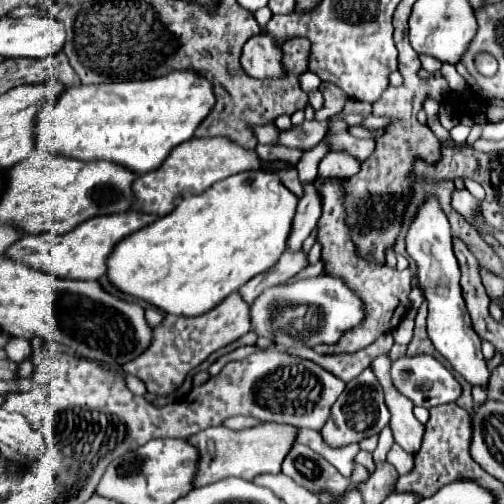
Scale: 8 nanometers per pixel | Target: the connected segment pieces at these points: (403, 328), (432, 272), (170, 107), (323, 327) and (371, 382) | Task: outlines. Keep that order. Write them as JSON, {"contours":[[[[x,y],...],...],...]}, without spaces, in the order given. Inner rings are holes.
{"contours":[[[[402,320],[392,331],[396,343],[407,345],[413,337],[414,321]]],[[[429,195],[419,205],[415,219],[407,229],[405,243],[407,243],[409,257],[417,263],[419,285],[429,303],[427,333],[429,333],[431,343],[451,363],[451,367],[459,375],[463,375],[463,379],[467,379],[471,385],[487,385],[489,371],[487,371],[485,359],[481,355],[481,339],[479,339],[479,335],[475,335],[475,331],[471,327],[471,319],[469,319],[465,301],[461,297],[459,265],[453,255],[449,221],[435,195]]],[[[173,71],[165,77],[149,81],[69,87],[69,91],[65,91],[55,105],[41,107],[35,135],[39,137],[41,151],[81,161],[107,159],[131,169],[137,175],[143,175],[157,169],[177,145],[189,141],[195,129],[211,113],[213,105],[215,105],[213,83],[209,83],[209,79],[205,79],[203,75],[199,77],[195,71]]],[[[321,273],[317,277],[295,279],[293,283],[269,287],[251,303],[251,329],[281,347],[315,347],[339,343],[345,331],[361,325],[365,303],[345,285],[341,277]]],[[[367,369],[359,377],[347,383],[345,391],[339,395],[339,399],[331,409],[329,421],[323,425],[319,433],[323,435],[323,441],[329,447],[345,447],[351,443],[361,443],[371,435],[379,435],[387,423],[389,423],[389,411],[383,401],[383,389],[375,379],[375,375],[371,373],[371,369]]]]}

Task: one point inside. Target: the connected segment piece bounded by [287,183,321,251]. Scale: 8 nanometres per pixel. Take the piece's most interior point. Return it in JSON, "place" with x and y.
{"place":[309,210]}

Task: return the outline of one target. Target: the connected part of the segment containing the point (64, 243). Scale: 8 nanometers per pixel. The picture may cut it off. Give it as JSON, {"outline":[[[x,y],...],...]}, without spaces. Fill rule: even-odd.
{"outline":[[[113,213],[113,215],[99,215],[91,217],[89,221],[83,221],[79,227],[75,227],[69,233],[55,235],[55,233],[39,233],[39,235],[23,235],[19,241],[13,243],[13,247],[7,249],[7,257],[27,263],[33,269],[47,271],[61,279],[99,279],[107,273],[107,257],[113,253],[115,245],[129,237],[131,233],[151,225],[157,219],[157,215],[149,213]]]}

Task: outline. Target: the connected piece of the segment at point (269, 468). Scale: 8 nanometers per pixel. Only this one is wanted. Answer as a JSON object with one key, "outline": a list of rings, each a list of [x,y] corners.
{"outline":[[[259,423],[255,427],[241,429],[241,431],[233,431],[221,425],[189,437],[189,443],[193,443],[201,453],[195,487],[203,487],[227,477],[241,477],[245,481],[251,481],[261,473],[281,473],[281,463],[285,455],[293,449],[297,441],[297,433],[299,433],[297,427]]]}

